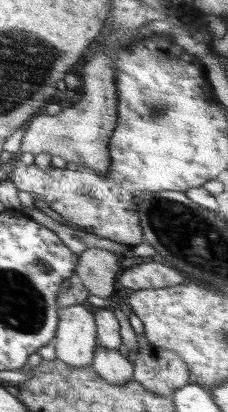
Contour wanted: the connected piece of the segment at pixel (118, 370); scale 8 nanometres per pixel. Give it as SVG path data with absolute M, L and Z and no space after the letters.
M97 347L91 367L113 386L123 386L133 378L134 365L131 357L121 355L118 350Z

